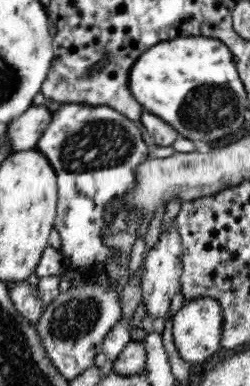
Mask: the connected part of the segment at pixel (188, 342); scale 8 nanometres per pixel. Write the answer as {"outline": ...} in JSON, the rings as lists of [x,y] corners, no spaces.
{"outline":[[[200,296],[185,300],[181,308],[172,316],[172,336],[175,347],[189,364],[203,362],[221,348],[222,326],[223,308],[215,297]]]}

